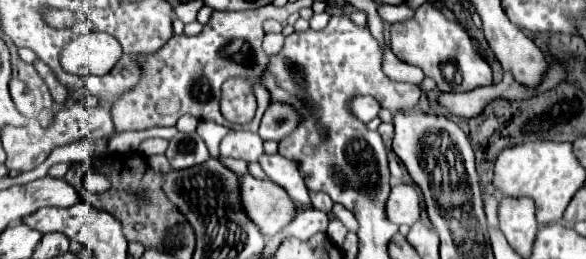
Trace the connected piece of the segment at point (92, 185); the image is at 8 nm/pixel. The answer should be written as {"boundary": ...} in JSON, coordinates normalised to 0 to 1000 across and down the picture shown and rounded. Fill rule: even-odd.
{"boundary":[[[148,664],[148,680],[145,680],[145,726],[152,741],[179,741],[186,726],[186,703],[169,664]]]}

